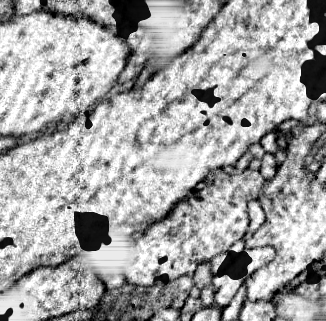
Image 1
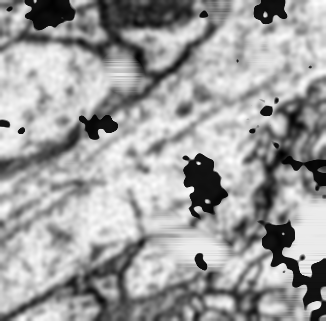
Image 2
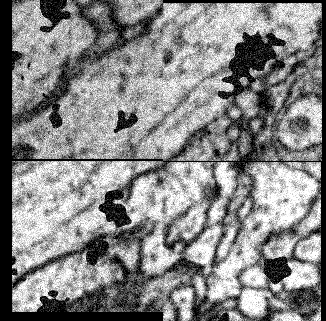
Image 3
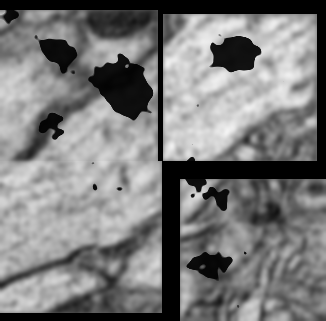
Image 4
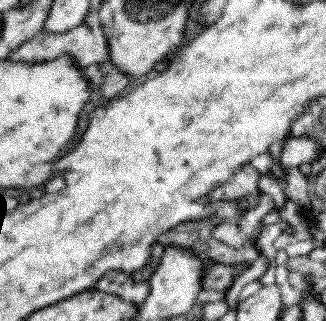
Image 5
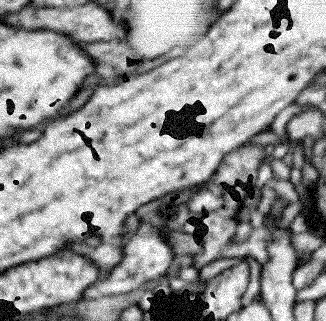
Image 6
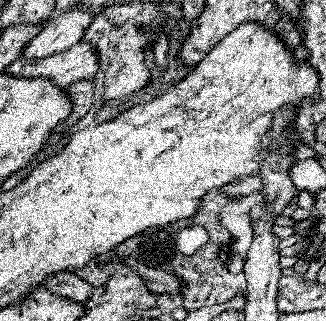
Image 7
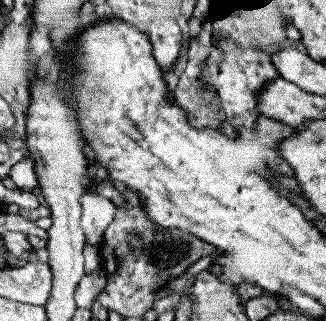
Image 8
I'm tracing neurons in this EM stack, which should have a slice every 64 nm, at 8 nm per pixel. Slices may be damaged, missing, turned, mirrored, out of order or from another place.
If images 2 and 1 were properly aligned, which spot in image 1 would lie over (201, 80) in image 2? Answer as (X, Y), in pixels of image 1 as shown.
(207, 64)

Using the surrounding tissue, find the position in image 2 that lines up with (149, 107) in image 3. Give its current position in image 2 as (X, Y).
(156, 166)

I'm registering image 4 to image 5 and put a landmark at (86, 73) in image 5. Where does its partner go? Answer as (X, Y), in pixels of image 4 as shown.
(45, 81)

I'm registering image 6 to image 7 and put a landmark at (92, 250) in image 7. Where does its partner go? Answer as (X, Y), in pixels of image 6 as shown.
(106, 211)

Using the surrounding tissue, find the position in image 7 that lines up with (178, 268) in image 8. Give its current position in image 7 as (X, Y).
(148, 266)

